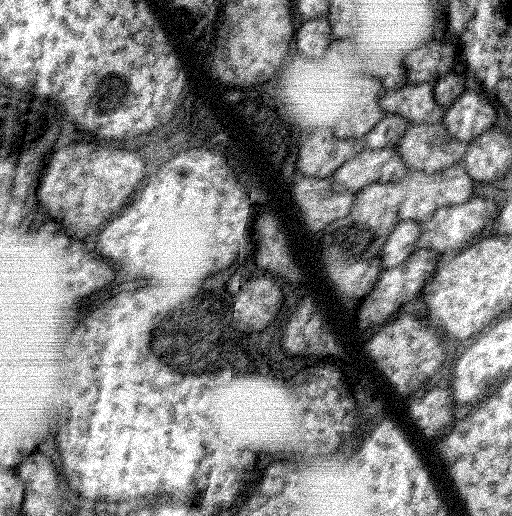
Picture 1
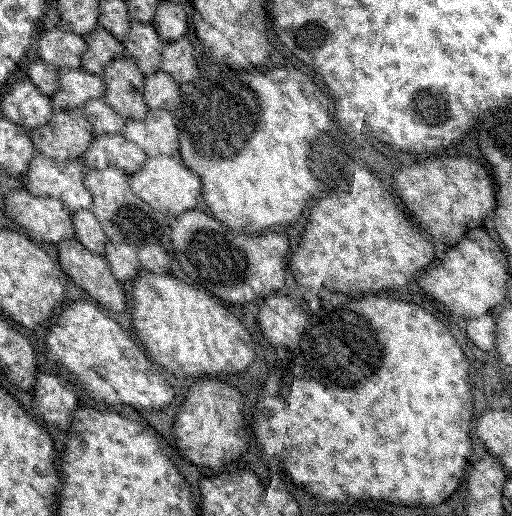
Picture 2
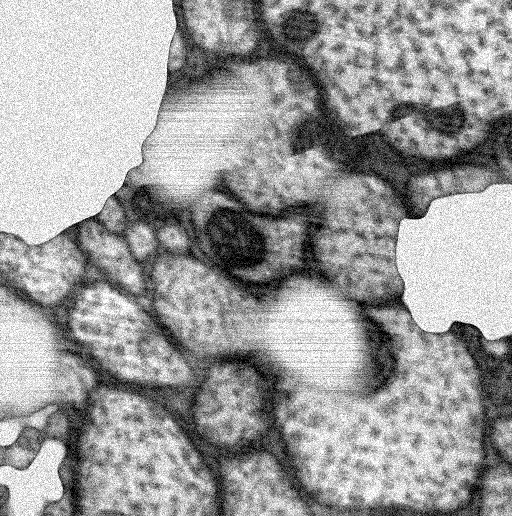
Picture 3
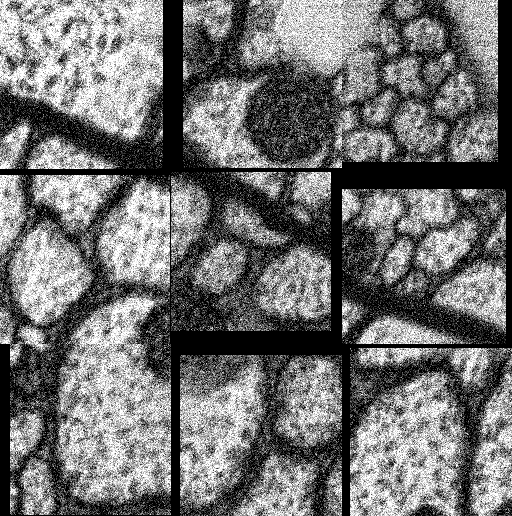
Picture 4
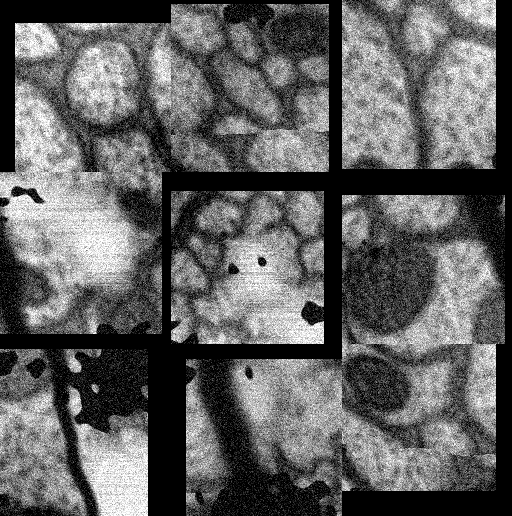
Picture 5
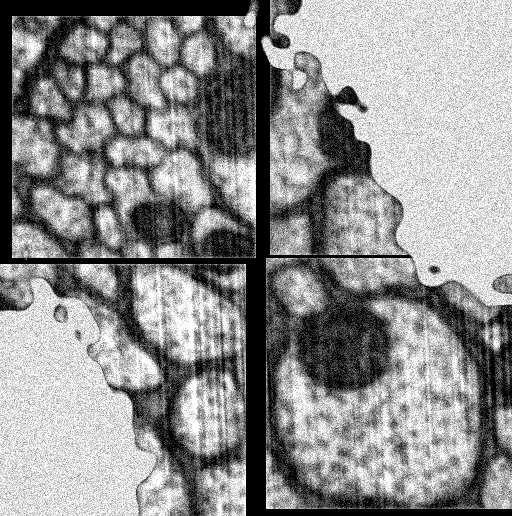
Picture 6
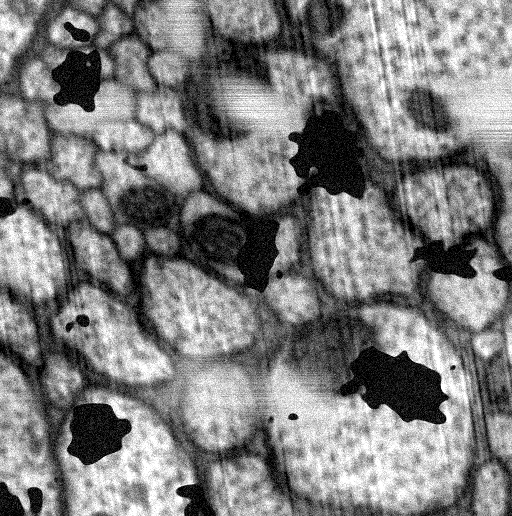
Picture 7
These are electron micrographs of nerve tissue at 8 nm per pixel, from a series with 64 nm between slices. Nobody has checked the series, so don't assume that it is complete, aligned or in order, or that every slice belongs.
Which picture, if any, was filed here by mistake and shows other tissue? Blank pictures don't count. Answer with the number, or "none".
none

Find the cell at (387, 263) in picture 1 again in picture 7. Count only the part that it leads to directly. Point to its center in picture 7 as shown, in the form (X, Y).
(100, 215)

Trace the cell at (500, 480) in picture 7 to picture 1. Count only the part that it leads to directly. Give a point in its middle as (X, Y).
(43, 499)

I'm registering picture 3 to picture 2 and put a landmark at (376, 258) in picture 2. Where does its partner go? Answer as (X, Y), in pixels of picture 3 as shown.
(388, 267)

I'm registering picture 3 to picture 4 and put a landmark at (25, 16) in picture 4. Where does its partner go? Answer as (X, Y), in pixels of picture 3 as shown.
(455, 6)

